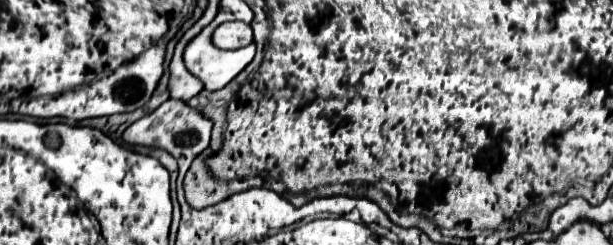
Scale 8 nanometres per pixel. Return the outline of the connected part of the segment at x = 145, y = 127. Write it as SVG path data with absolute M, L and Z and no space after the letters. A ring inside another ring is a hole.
M169 99L151 115L145 115L143 119L129 125L123 133L123 139L133 145L147 145L147 147L159 147L159 149L169 151L179 163L179 175L183 175L183 163L187 163L187 169L189 169L191 161L209 147L211 127L213 123L207 117L203 117L199 109L193 109L183 101Z

